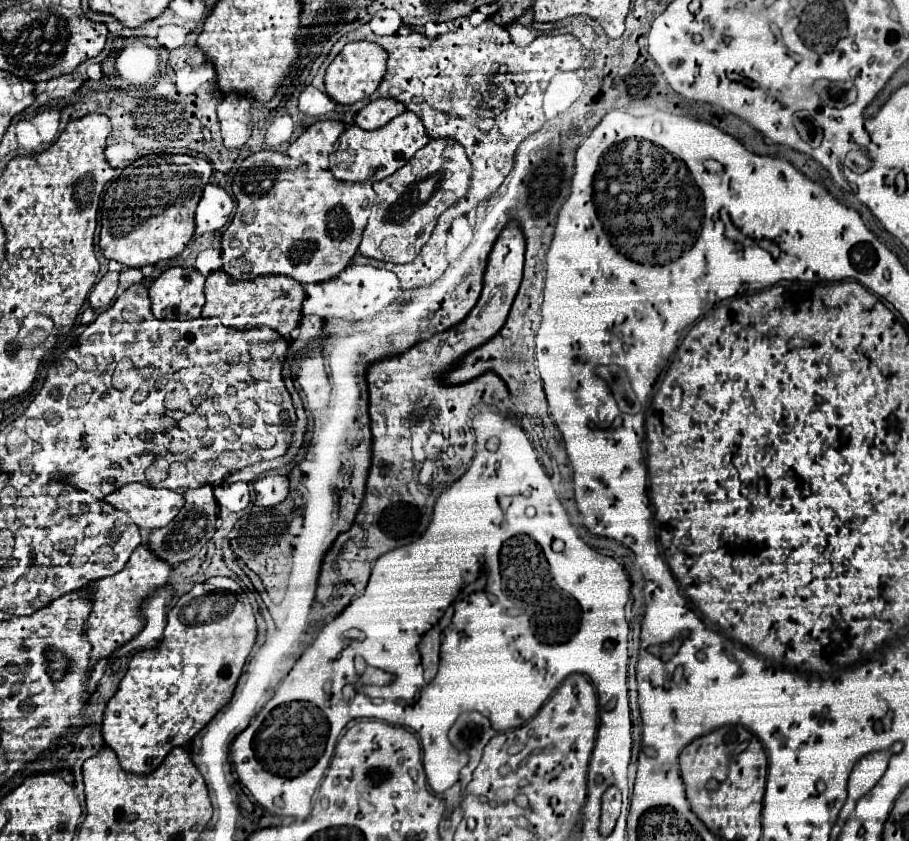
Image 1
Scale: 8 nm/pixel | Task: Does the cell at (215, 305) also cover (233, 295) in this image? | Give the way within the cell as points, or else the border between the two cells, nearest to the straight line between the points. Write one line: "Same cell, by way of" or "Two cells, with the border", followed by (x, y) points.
Same cell, by way of (220, 295)

